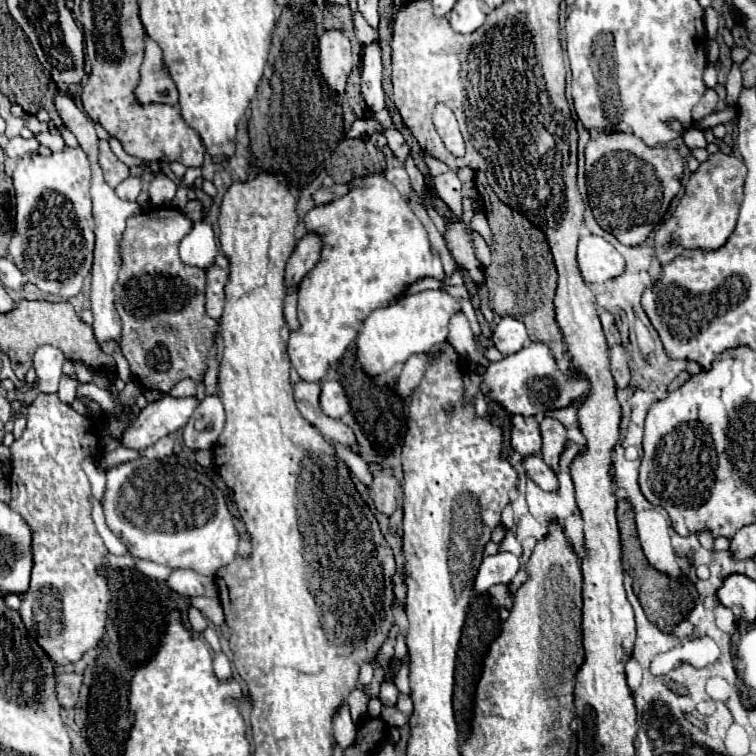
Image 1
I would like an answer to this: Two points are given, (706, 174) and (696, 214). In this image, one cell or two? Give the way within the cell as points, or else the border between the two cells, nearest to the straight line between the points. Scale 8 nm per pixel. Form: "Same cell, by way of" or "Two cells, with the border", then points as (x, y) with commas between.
Same cell, by way of (708, 198)

